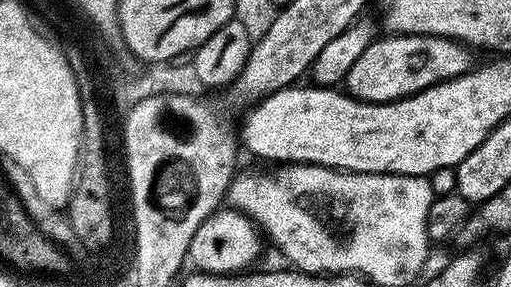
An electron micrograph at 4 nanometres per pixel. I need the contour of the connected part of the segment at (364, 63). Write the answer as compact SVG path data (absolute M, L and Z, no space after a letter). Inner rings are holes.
M383 34L368 46L357 62L353 62L345 88L357 100L366 100L369 104L390 104L471 71L471 56L472 49L466 44L458 44L449 38Z

